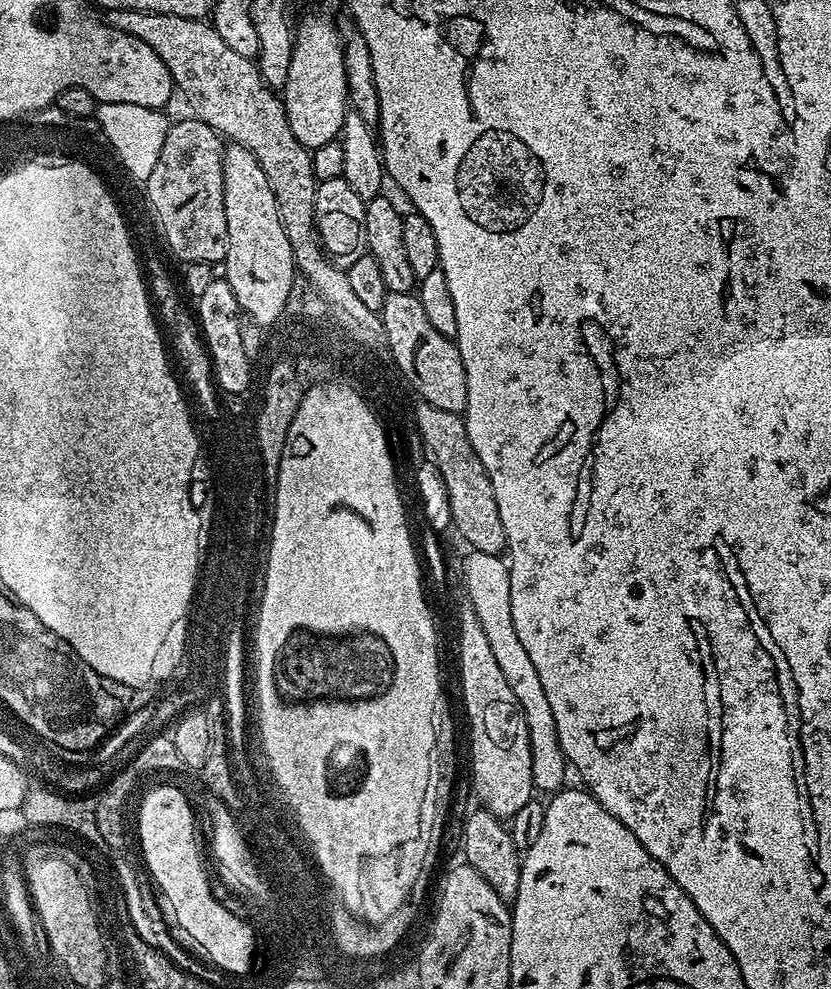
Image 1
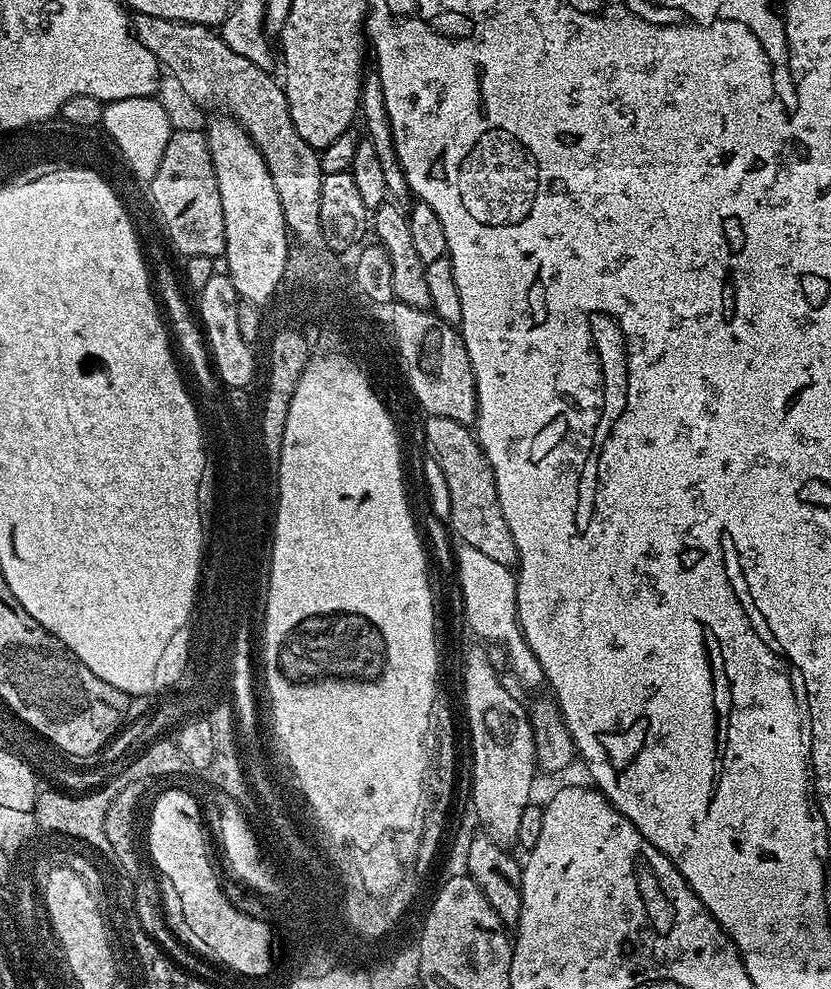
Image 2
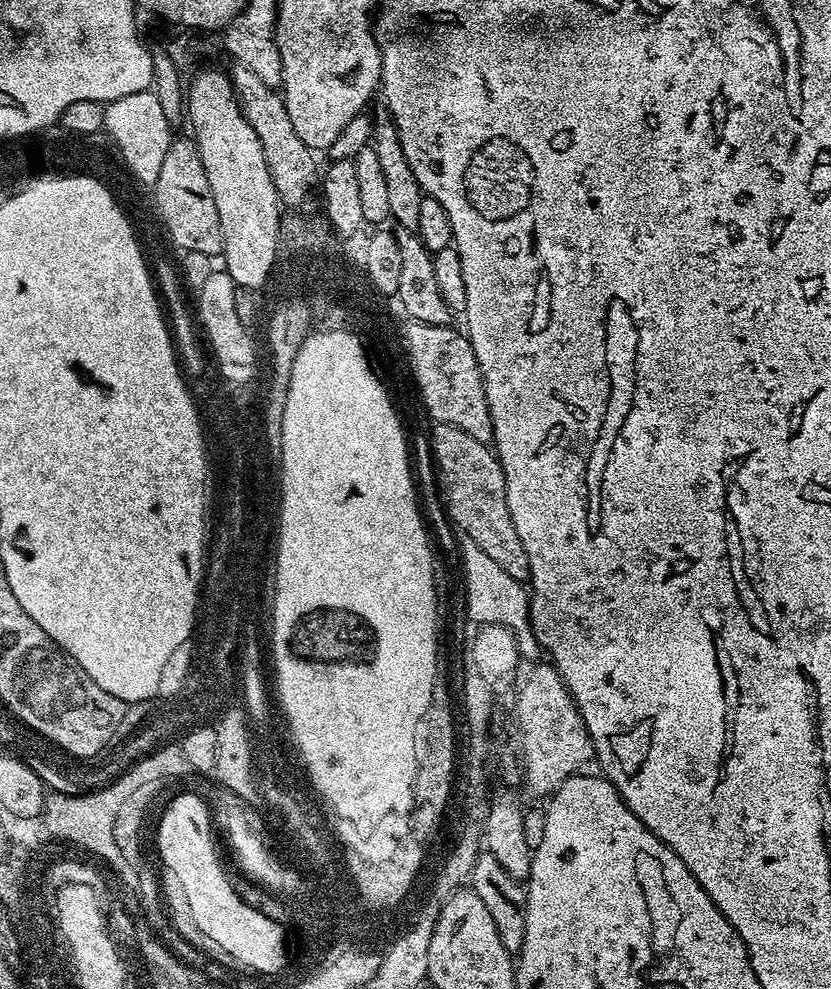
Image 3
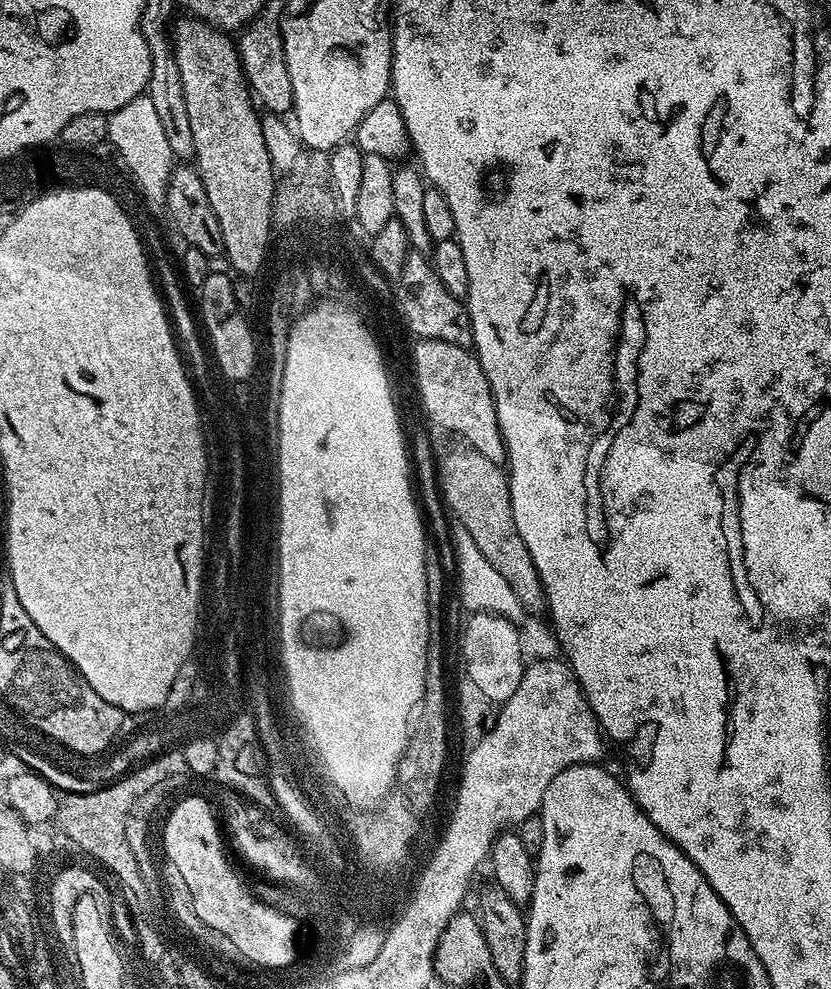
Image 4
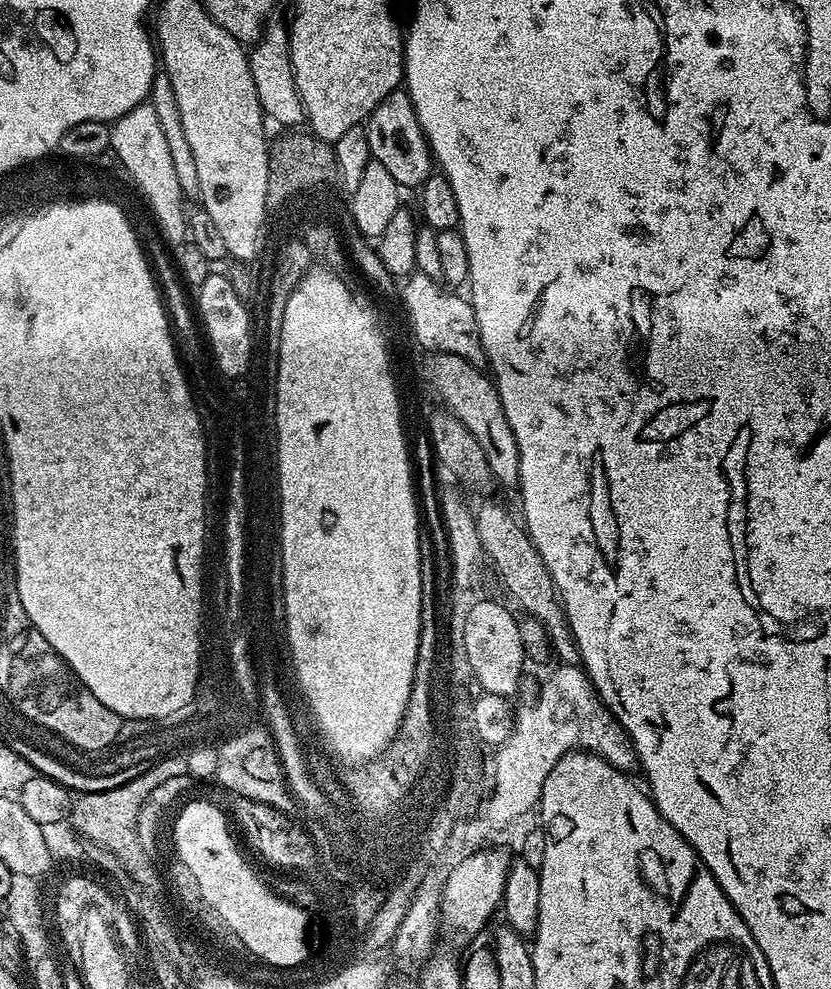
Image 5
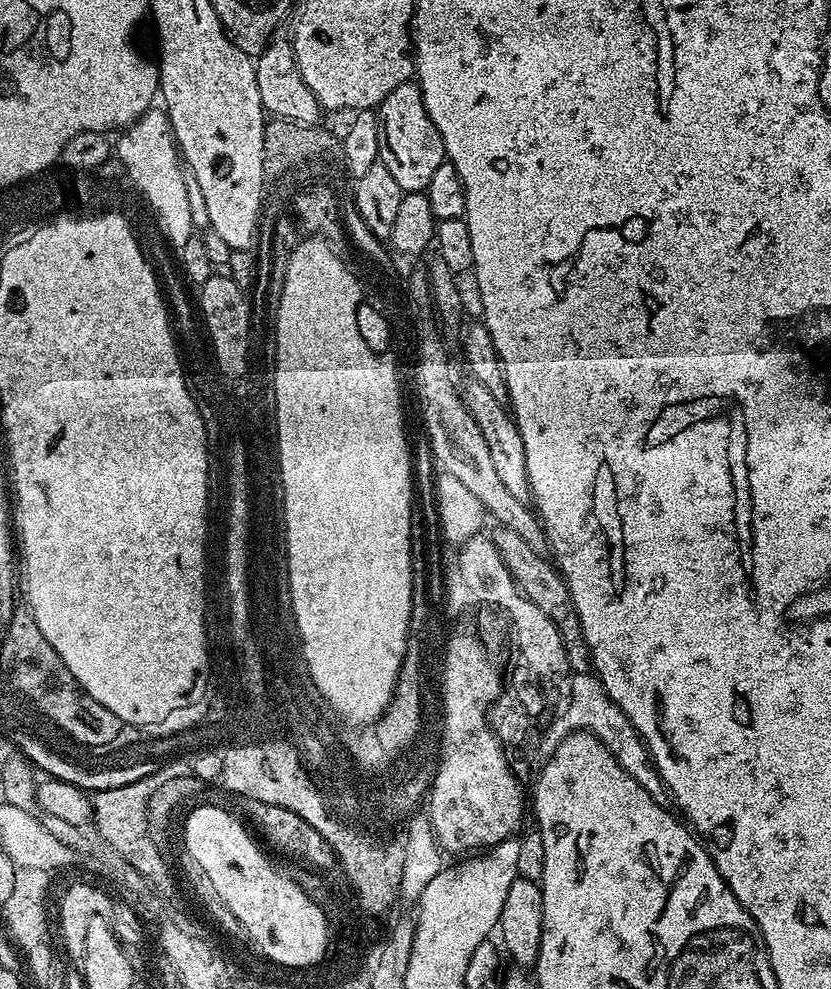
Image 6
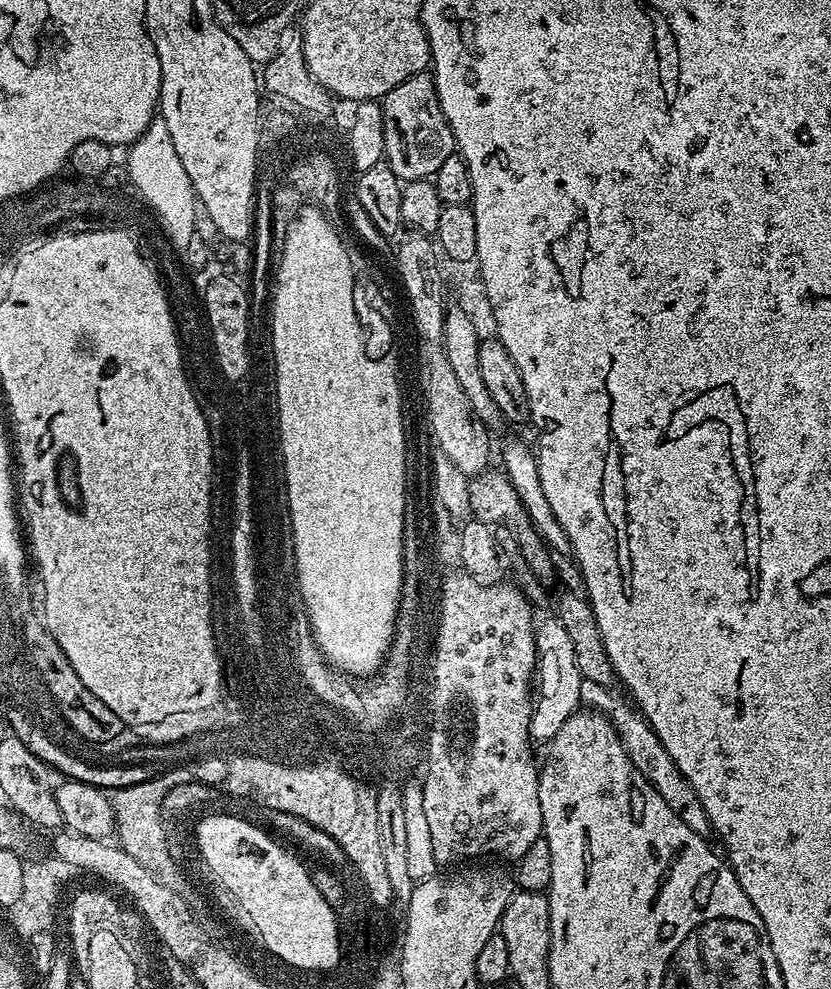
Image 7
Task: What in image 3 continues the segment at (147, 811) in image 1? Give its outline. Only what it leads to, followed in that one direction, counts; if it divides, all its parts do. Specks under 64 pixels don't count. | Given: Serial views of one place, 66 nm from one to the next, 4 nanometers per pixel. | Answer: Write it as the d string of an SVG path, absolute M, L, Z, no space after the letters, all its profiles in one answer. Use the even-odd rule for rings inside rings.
M184 792L176 796L168 804L168 809L160 816L160 856L166 867L172 871L174 879L180 883L180 892L188 903L188 912L196 923L196 928L208 940L213 940L228 956L237 960L237 965L254 972L265 972L275 968L276 963L286 960L286 944L284 948L285 929L272 921L259 907L251 908L238 893L232 889L224 868L220 865L220 856L216 853L216 840L212 837L214 820L210 815L209 805L204 805L200 796L192 792Z

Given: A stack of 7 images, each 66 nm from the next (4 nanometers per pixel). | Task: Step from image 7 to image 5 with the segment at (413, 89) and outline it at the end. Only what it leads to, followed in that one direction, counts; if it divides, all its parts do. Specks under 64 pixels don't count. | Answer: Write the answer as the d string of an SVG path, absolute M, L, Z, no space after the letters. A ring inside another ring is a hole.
M407 91L391 92L368 117L366 131L372 159L382 162L382 166L386 166L386 170L390 170L394 182L400 185L401 189L419 189L427 176L433 175L432 147L424 136L422 126L418 122L418 114L410 102Z

